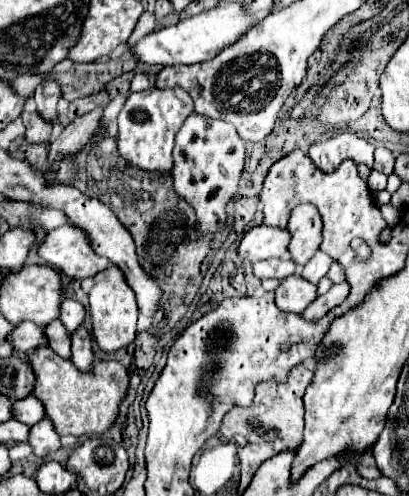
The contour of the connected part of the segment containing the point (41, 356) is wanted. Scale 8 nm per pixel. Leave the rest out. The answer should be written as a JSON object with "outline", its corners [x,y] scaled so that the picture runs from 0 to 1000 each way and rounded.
{"outline":[[[117,696],[108,700],[88,700],[73,712],[68,724],[73,740],[83,744],[88,756],[88,772],[83,772],[83,800],[93,800],[112,825],[112,841],[132,853],[132,865],[142,877],[220,877],[220,873],[254,873],[284,845],[289,833],[289,817],[308,796],[313,784],[313,748],[298,732],[289,728],[235,728],[225,748],[196,748],[186,744],[166,724],[152,724],[147,716],[137,716]]]}

